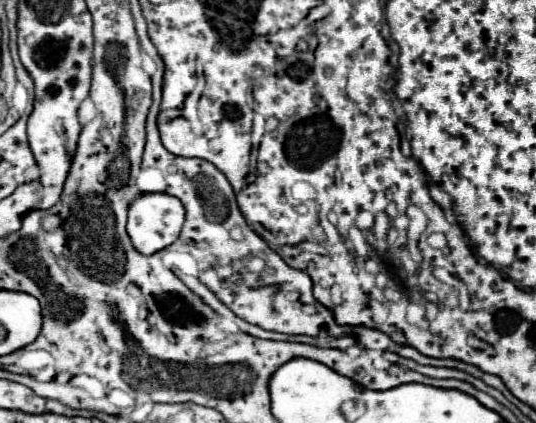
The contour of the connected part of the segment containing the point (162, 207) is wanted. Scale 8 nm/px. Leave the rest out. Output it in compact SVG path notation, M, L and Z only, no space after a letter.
M143 194L129 206L127 234L129 234L135 250L149 256L177 240L183 220L185 220L185 208L181 206L179 198L173 198L169 194Z

